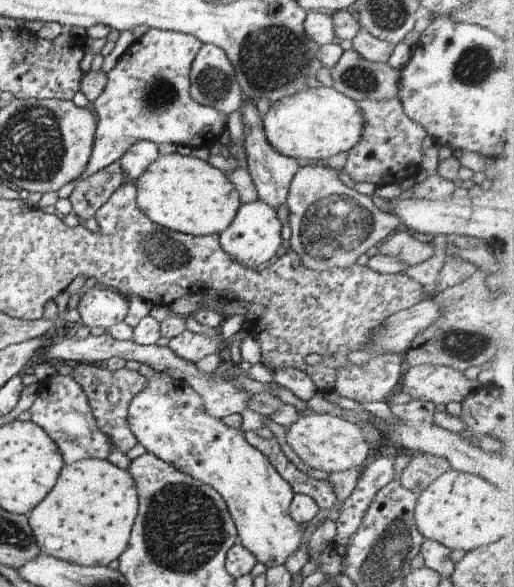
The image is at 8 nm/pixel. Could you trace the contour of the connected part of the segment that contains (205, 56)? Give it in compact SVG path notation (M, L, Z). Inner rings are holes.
M204 43L193 61L189 75L191 81L190 93L193 100L202 105L212 106L222 112L227 118L233 114L244 102L236 72L224 50L214 43Z

